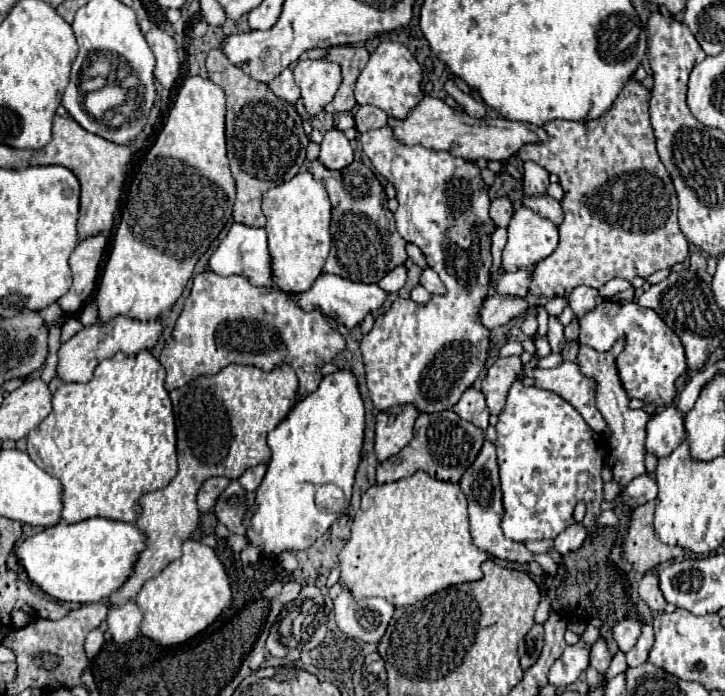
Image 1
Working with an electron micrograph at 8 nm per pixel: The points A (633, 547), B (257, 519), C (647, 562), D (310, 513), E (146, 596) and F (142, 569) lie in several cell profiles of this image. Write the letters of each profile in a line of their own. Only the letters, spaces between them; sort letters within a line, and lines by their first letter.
A C
B D
E
F

